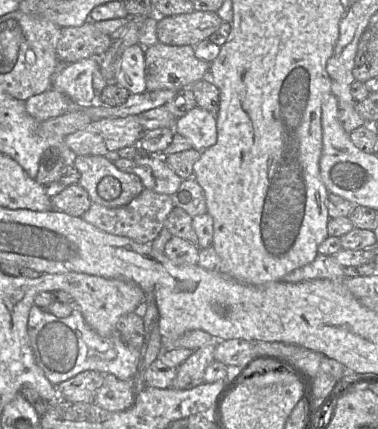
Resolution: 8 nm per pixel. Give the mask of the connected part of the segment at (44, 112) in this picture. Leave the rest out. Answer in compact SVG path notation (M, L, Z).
M53 87L30 97L26 102L26 111L39 122L60 116L71 111L74 102Z

